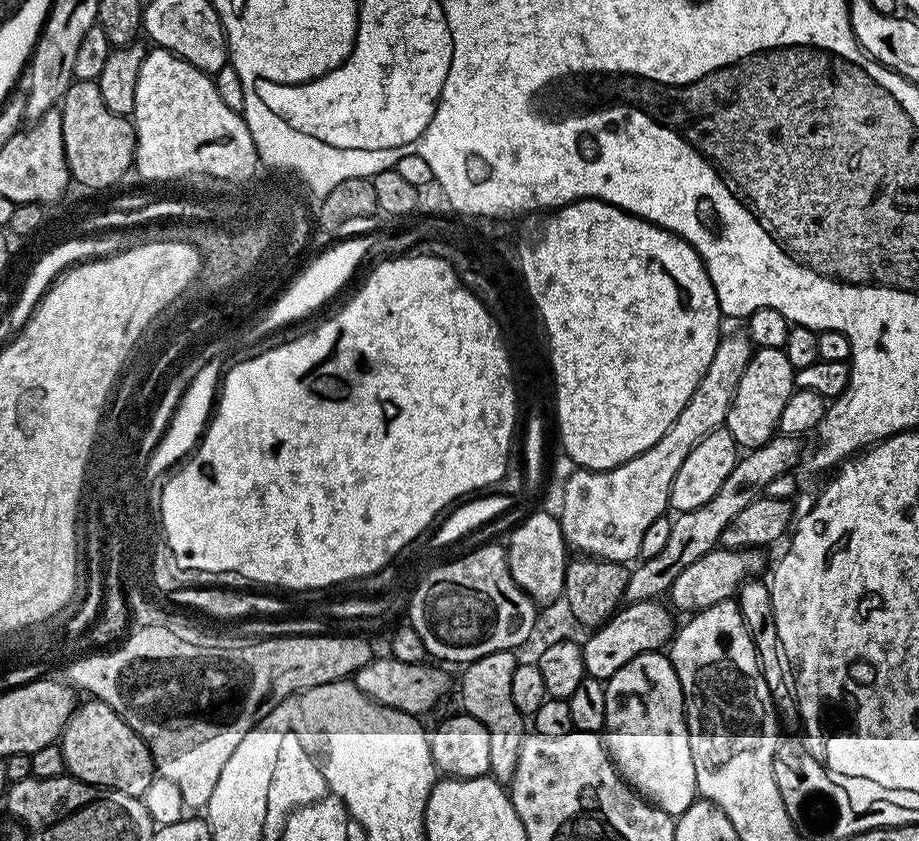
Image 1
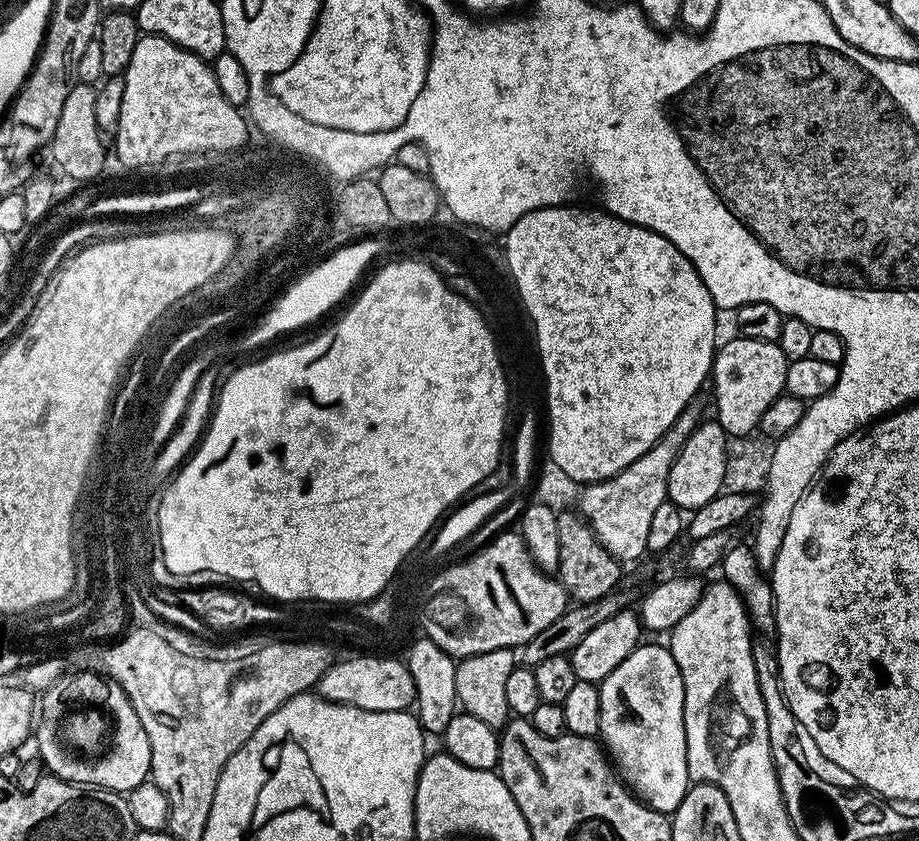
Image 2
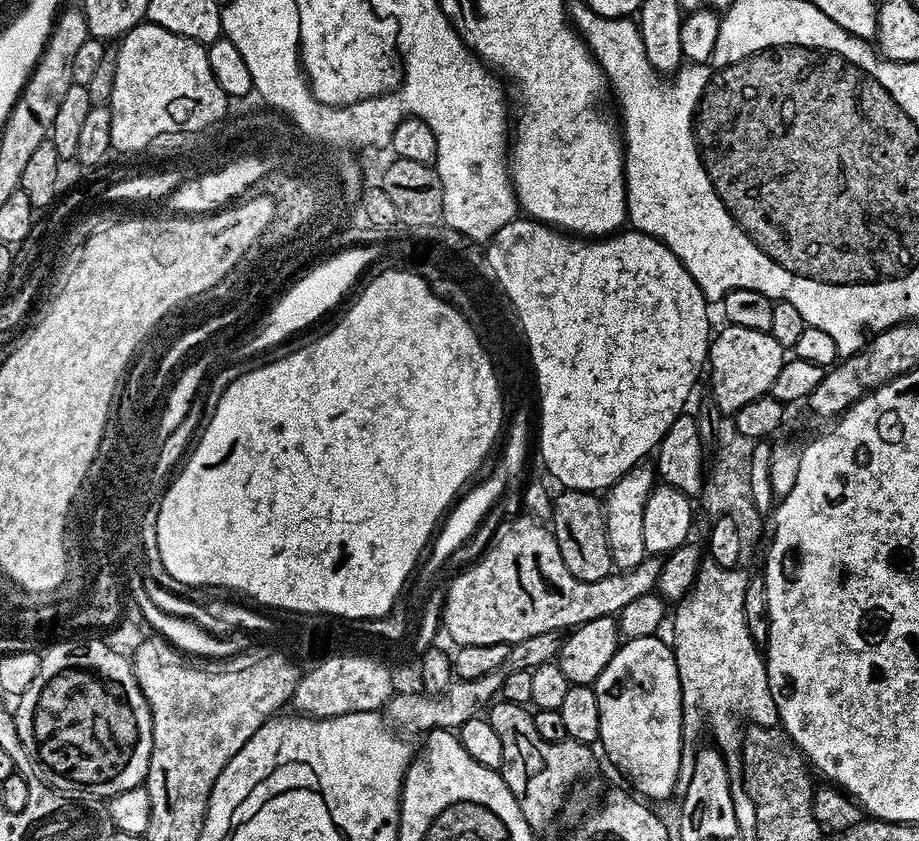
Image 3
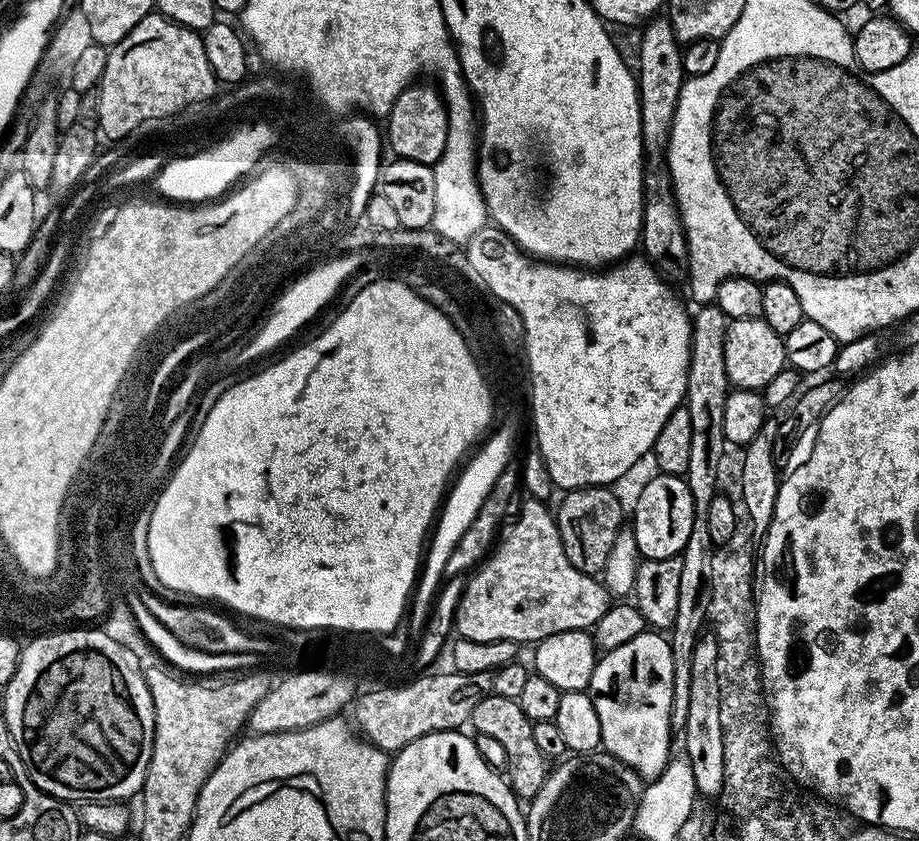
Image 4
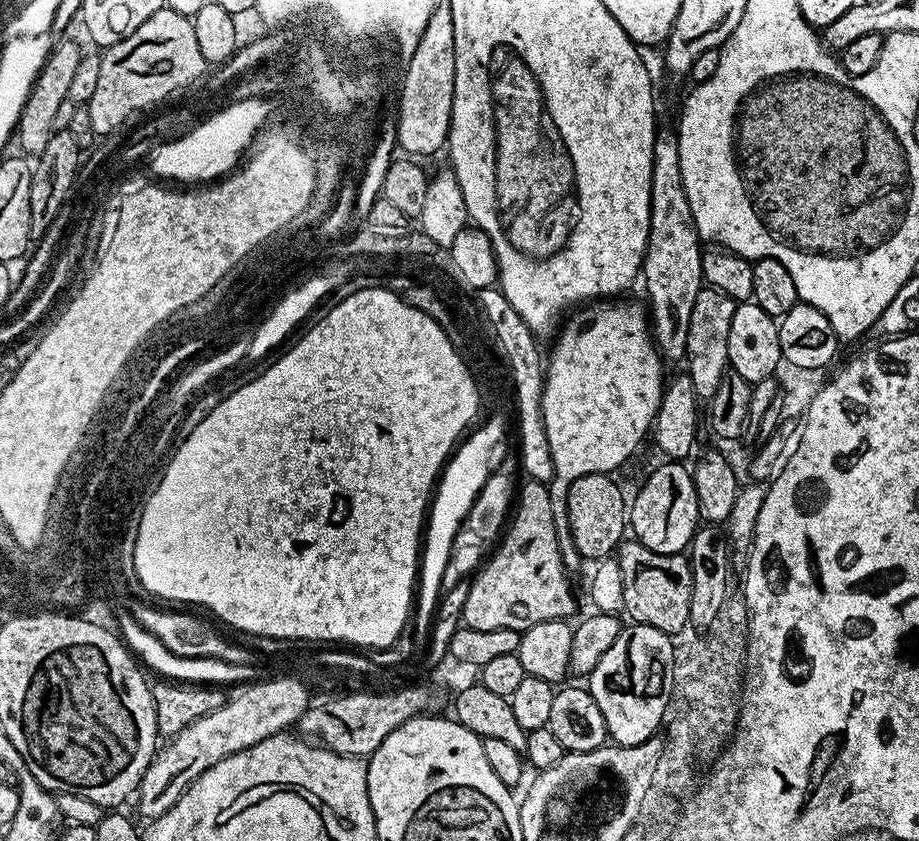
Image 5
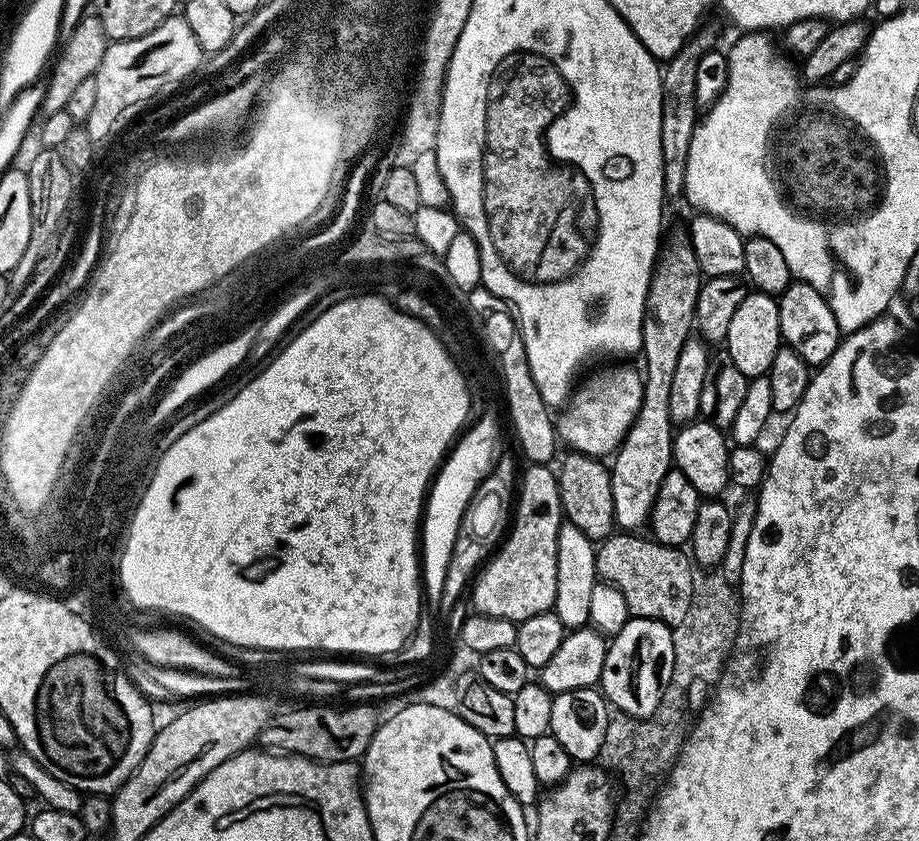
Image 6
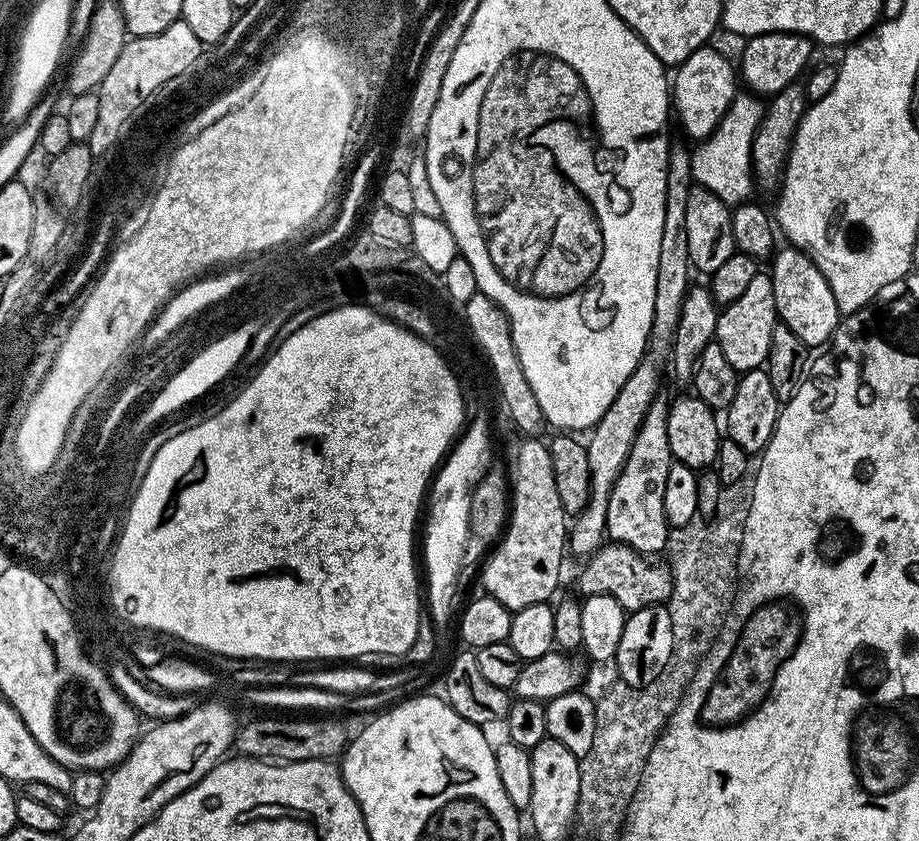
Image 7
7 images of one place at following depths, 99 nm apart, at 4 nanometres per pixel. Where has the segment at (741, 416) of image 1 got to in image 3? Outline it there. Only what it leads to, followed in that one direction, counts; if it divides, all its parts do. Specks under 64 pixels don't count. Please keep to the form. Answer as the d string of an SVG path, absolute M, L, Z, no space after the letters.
M728 324L720 333L711 337L708 346L707 371L712 371L712 396L711 401L721 414L734 414L742 410L748 402L754 402L758 398L769 395L774 386L774 378L778 378L778 370L782 370L786 359L786 350L774 342L769 332L762 330L746 330L746 326L734 326Z

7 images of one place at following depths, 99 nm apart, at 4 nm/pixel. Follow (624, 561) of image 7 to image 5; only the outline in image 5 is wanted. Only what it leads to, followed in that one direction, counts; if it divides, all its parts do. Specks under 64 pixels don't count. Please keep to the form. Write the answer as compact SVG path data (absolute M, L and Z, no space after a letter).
M635 538L621 543L614 559L622 570L622 598L624 612L633 624L651 621L657 627L665 628L666 634L674 636L689 627L690 594L692 593L692 567L688 565L687 555L658 554L642 546Z

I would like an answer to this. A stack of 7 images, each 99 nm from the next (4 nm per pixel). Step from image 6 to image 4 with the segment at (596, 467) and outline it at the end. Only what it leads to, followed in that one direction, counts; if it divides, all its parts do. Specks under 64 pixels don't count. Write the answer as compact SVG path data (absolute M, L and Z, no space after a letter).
M608 486L594 488L573 488L565 491L560 505L555 505L556 525L562 538L562 550L570 558L570 566L588 576L603 573L606 558L610 558L610 549L614 547L614 538L618 538L620 529L626 524L626 508L620 505L618 497Z

